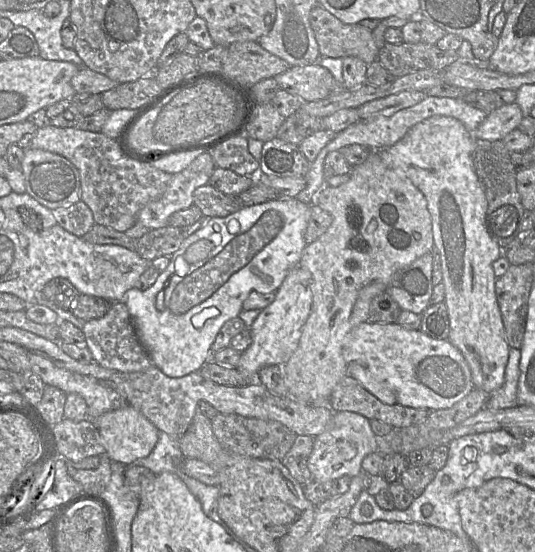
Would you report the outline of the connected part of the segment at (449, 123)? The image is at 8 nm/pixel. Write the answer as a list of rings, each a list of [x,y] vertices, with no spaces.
[[[432,116],[414,125],[394,145],[378,151],[386,165],[405,174],[426,198],[432,221],[434,247],[439,251],[441,258],[444,302],[450,324],[448,340],[466,359],[475,388],[491,394],[504,383],[510,346],[506,340],[496,298],[496,276],[492,266],[495,260],[503,256],[502,247],[491,237],[486,226],[487,199],[472,160],[475,141],[474,133],[470,134],[459,120],[447,116]]]

